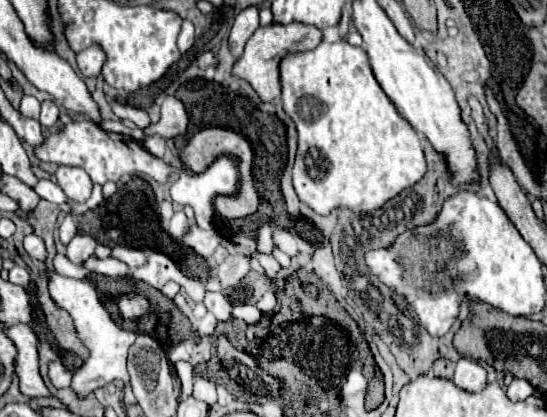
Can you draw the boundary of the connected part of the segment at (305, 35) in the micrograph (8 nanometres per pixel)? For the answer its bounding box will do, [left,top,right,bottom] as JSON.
[232,24,322,102]

